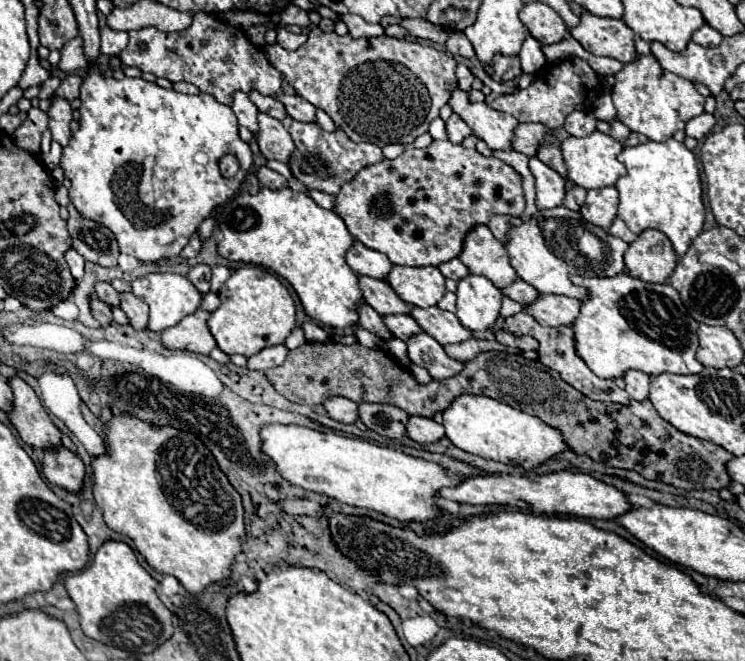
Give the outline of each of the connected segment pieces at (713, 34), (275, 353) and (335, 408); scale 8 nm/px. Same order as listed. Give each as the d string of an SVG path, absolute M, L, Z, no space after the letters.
M703 24L701 28L697 28L693 32L693 42L701 44L701 46L719 46L721 40L723 40L723 36L717 30L713 30L709 24Z
M285 344L267 346L267 348L263 348L259 354L255 354L255 356L249 358L247 368L251 368L251 370L259 370L259 372L265 372L267 368L275 368L275 366L283 364L287 352L289 352L289 350L287 350Z
M333 396L333 398L327 398L323 402L323 408L327 410L327 414L337 420L337 422L343 422L343 424L353 424L358 420L358 404L343 398L343 396Z

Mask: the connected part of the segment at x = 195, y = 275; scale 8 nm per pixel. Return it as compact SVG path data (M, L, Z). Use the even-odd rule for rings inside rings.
M199 264L191 268L187 277L202 295L210 291L211 268L205 264Z

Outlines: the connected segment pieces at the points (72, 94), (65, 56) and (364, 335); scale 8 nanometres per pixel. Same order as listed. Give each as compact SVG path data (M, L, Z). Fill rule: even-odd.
M67 74L63 80L61 80L61 86L57 88L57 96L61 96L61 98L65 98L65 100L75 100L75 98L79 98L79 88L81 88L81 78L79 76L75 76L75 74Z
M79 36L71 38L63 48L61 48L61 62L57 66L63 72L87 68L87 58L83 54L83 40Z
M357 328L357 330L355 330L355 338L357 338L359 344L369 346L369 348L377 348L377 346L381 346L381 340L379 340L375 334L367 332L365 328Z

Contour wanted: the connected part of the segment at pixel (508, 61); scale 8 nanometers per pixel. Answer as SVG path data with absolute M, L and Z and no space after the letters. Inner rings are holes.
M495 54L495 60L491 62L491 68L495 72L497 78L501 78L503 82L517 82L519 76L523 74L521 70L521 62L519 56L503 56L503 54Z

